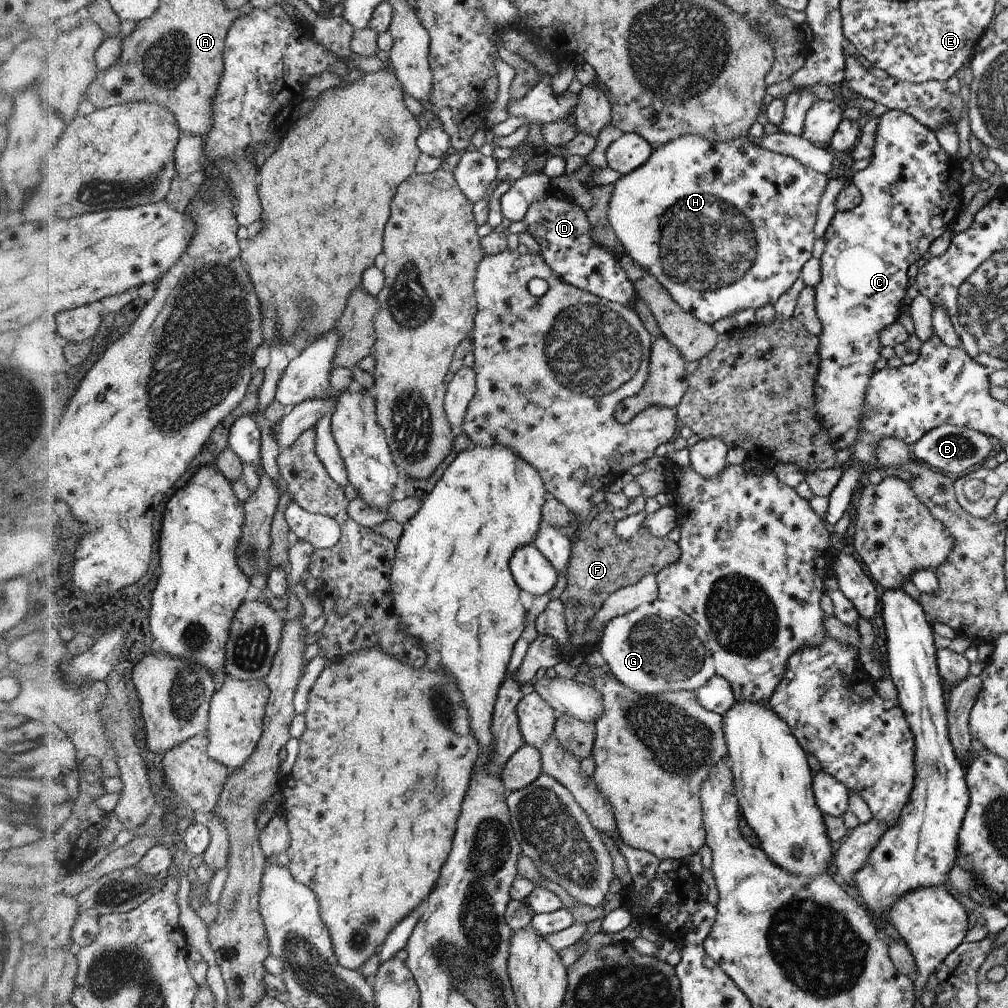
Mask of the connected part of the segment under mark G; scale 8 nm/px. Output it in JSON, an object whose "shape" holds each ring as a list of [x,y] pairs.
{"shape":[[[656,599],[640,605],[636,610],[609,620],[602,628],[598,651],[610,673],[628,688],[644,695],[657,695],[666,691],[698,691],[714,676],[714,656],[709,647],[707,631],[683,609],[672,603]]]}

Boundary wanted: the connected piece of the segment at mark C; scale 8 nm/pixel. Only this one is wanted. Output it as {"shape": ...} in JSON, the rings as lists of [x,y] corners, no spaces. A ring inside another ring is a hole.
{"shape":[[[896,109],[886,111],[880,117],[880,124],[876,134],[876,140],[874,145],[874,151],[872,161],[866,169],[861,171],[849,172],[851,181],[858,187],[861,192],[860,204],[849,211],[837,211],[832,217],[828,228],[826,229],[825,235],[825,248],[824,253],[820,258],[821,262],[821,281],[815,286],[815,311],[817,312],[818,318],[821,322],[821,331],[819,332],[819,372],[818,378],[815,380],[815,411],[820,419],[823,427],[828,431],[829,439],[837,452],[846,451],[850,449],[853,452],[856,442],[859,440],[861,434],[861,421],[864,420],[865,416],[865,397],[868,396],[869,384],[873,375],[876,374],[874,370],[874,364],[878,362],[880,358],[880,346],[883,344],[881,340],[881,333],[892,325],[892,322],[896,322],[896,318],[900,316],[900,306],[906,298],[906,290],[908,290],[908,268],[928,252],[930,244],[942,236],[946,232],[946,228],[950,224],[956,222],[959,212],[963,208],[962,193],[963,186],[960,183],[960,176],[964,175],[964,171],[961,167],[961,160],[956,156],[952,156],[940,146],[938,139],[936,138],[935,132],[929,129],[927,126],[920,124],[915,117],[908,113],[897,111]]]}

